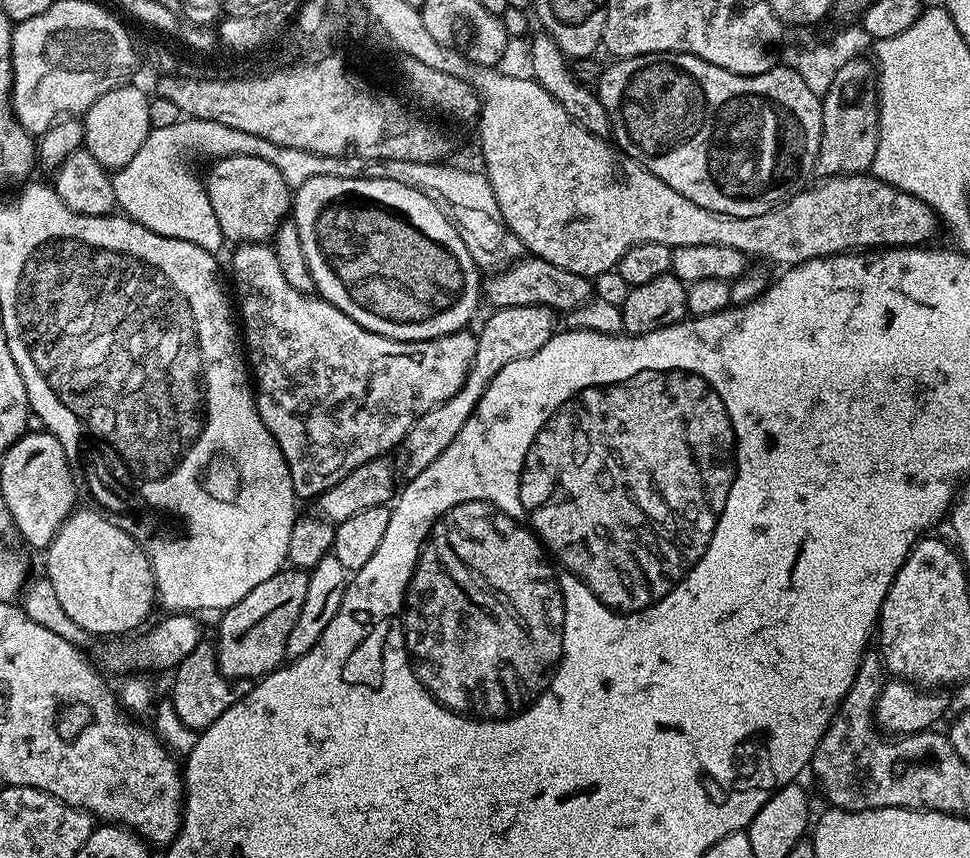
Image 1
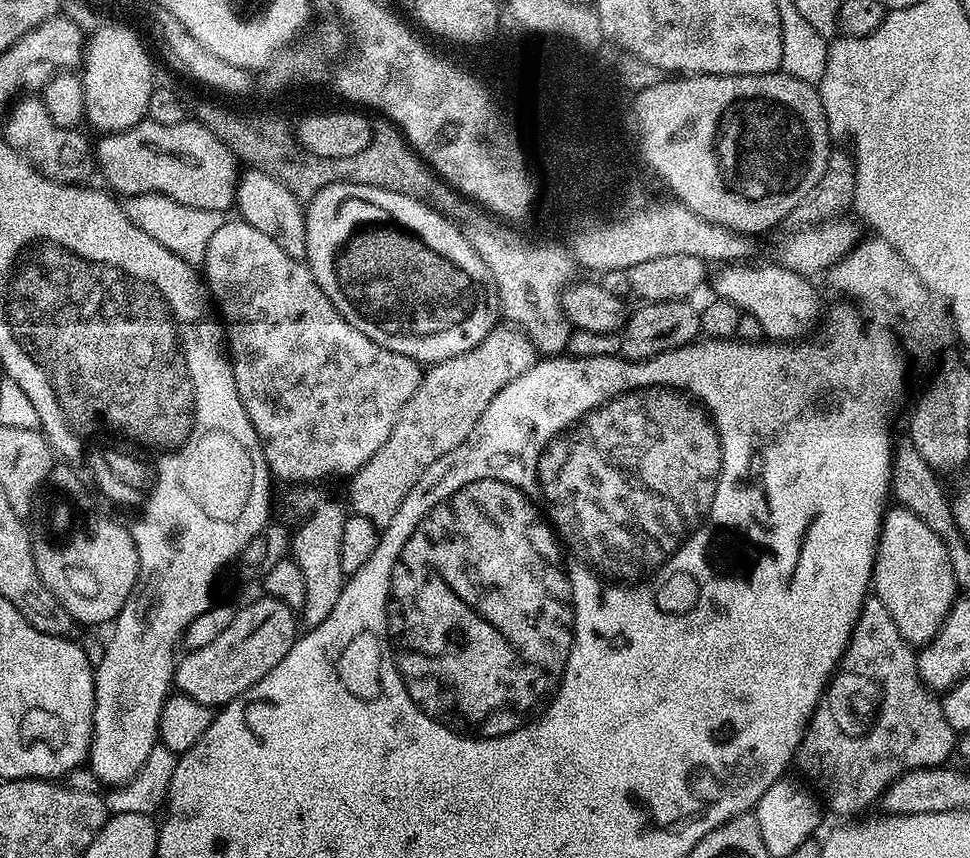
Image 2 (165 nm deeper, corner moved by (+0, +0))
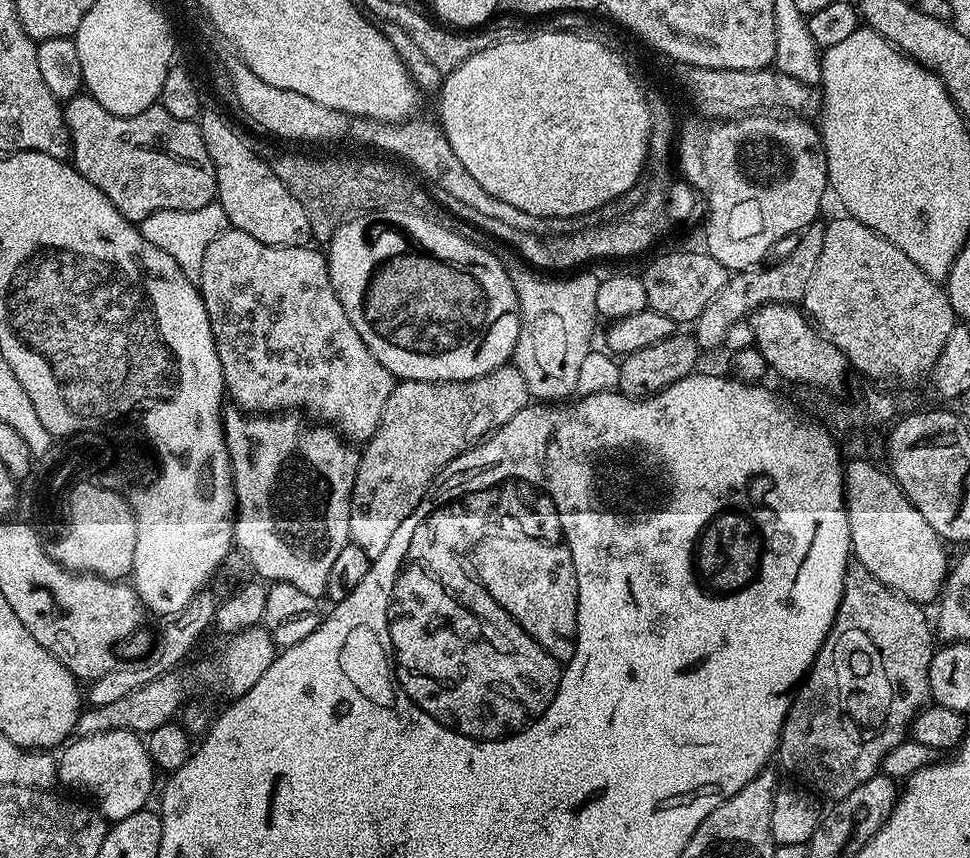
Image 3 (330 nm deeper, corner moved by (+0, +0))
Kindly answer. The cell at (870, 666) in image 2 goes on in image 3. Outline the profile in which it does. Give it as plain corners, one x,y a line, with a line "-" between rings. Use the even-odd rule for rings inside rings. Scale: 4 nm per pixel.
848,564
844,571
844,593
840,596
832,629
802,683
795,689
784,729
780,731
778,760
798,779
805,780
809,785
804,784
813,793
821,792
835,802
877,775
884,756
906,740
913,717
929,703
928,671
934,651
934,628
930,616
924,612
927,611
921,605
878,582
866,566

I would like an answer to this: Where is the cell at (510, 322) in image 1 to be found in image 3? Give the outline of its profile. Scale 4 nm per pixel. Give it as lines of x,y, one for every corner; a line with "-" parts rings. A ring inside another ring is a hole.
511,363
469,380
400,380
393,383
380,425
360,452
360,465
350,502
349,541
358,545
368,555
369,561
376,560
378,554
386,550
390,538
394,538
394,530
404,528
404,520
410,518
418,502
422,502
436,475
466,449
476,447
497,426
510,422
510,418
514,418
518,410
528,407
529,403
526,378
522,378

